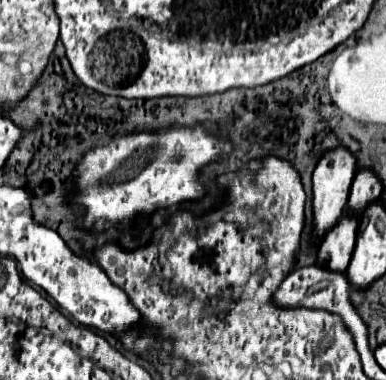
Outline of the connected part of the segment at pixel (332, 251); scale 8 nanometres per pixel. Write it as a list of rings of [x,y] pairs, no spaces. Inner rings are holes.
[[[345,214],[325,234],[319,246],[317,262],[321,262],[321,266],[329,266],[329,270],[347,270],[355,246],[355,230],[357,230],[357,218]]]

